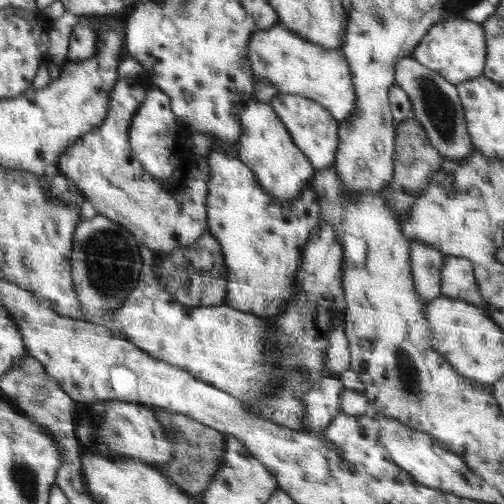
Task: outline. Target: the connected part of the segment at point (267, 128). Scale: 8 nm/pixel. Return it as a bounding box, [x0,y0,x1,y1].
[237,96,315,206]

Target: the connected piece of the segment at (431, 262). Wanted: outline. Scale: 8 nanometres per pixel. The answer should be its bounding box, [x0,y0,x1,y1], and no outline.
[410,242,446,302]

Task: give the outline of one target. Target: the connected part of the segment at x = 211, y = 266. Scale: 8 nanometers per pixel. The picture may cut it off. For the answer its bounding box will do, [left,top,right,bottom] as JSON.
[151,231,227,307]

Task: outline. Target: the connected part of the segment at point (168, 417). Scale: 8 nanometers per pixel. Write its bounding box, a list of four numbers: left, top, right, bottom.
[155,407,226,495]

